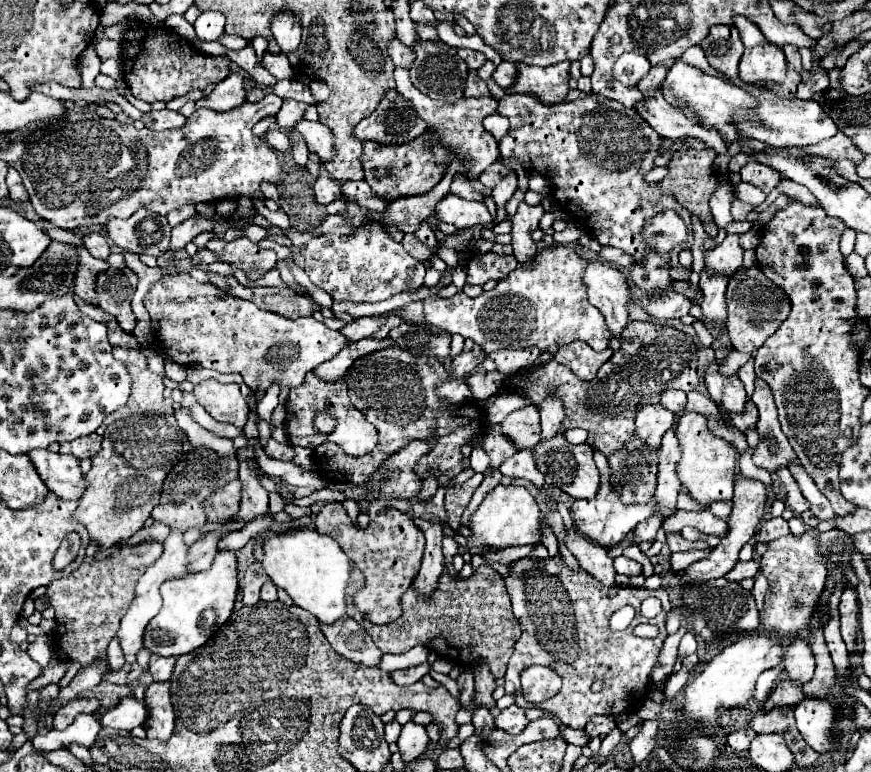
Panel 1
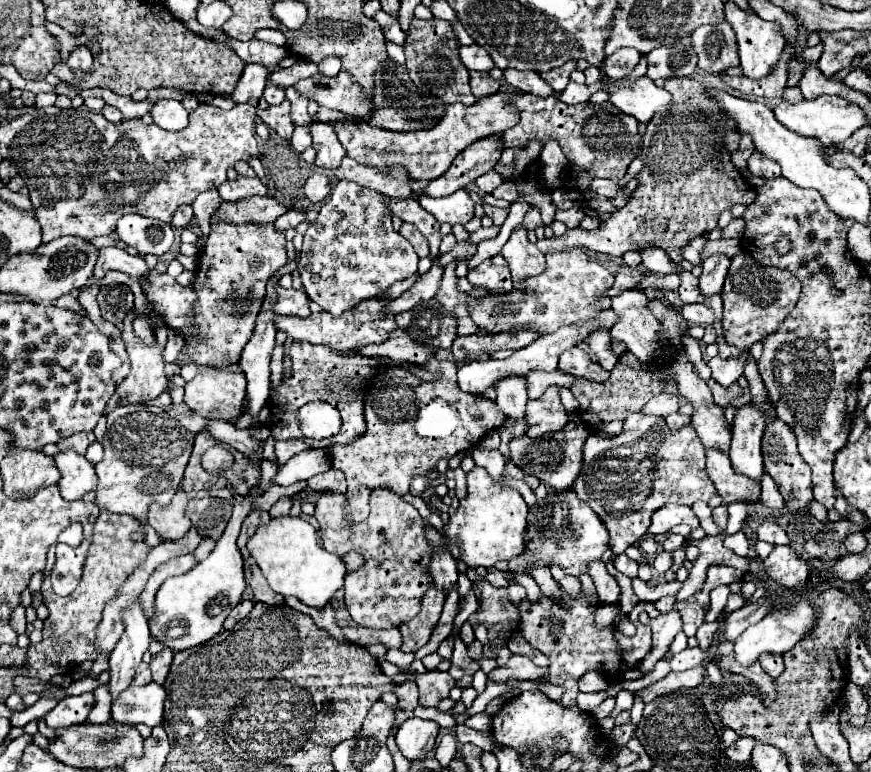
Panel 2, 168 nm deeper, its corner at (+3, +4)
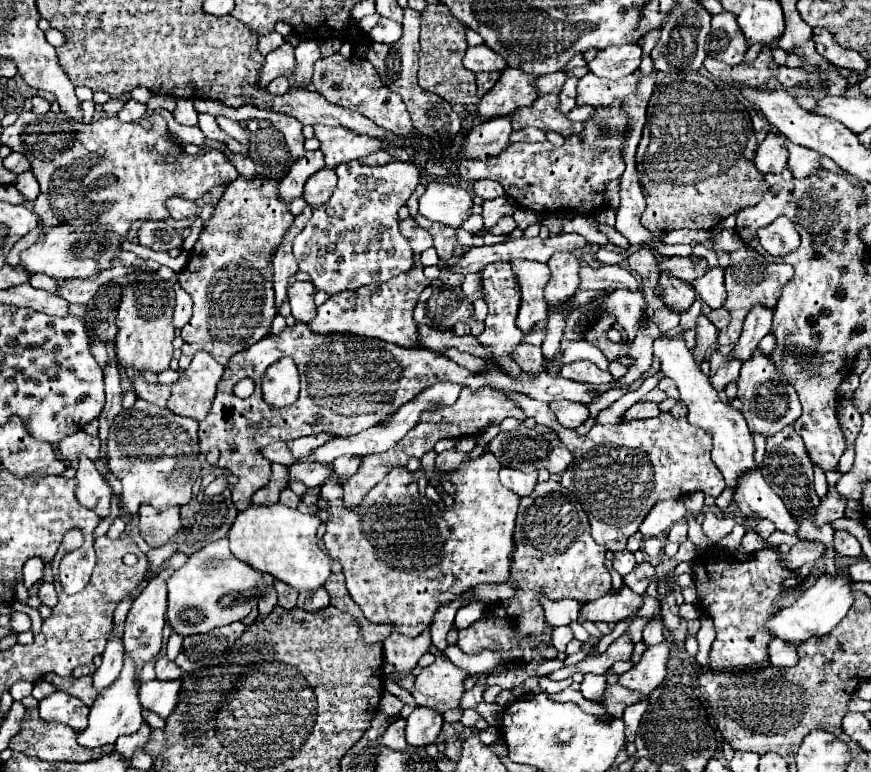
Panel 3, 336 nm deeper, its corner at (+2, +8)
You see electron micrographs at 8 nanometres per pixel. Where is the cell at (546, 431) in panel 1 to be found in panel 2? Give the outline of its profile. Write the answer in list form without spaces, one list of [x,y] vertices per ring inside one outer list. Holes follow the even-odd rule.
[[[532,371],[532,375],[526,375],[526,389],[528,389],[528,397],[530,399],[538,399],[544,389],[548,385],[556,385],[560,381],[570,381],[570,377],[562,371],[552,371],[552,373],[546,373],[546,371]]]

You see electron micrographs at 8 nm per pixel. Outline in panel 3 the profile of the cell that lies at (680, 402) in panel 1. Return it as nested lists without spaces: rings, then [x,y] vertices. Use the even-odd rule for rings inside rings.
[[[639,401],[631,409],[625,411],[625,419],[627,421],[631,421],[631,419],[649,419],[649,417],[657,417],[659,413],[661,413],[659,403],[655,403],[655,401]]]

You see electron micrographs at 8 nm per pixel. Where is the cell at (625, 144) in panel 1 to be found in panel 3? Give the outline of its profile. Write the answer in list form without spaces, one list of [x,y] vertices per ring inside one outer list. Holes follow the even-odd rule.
[[[539,95],[529,107],[517,111],[517,115],[511,117],[511,123],[515,131],[537,127],[541,131],[557,131],[565,139],[571,135],[581,135],[585,129],[585,123],[571,123],[571,119],[559,111],[557,95]]]

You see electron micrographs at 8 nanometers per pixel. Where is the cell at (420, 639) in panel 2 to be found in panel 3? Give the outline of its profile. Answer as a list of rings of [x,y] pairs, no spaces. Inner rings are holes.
[[[425,629],[417,637],[405,637],[393,631],[385,641],[383,641],[383,651],[385,651],[385,661],[395,665],[395,671],[411,671],[419,657],[427,653],[431,647],[431,631]]]

